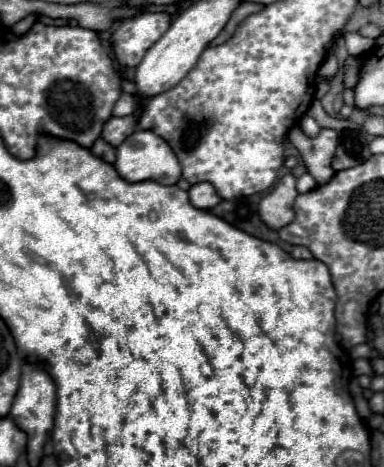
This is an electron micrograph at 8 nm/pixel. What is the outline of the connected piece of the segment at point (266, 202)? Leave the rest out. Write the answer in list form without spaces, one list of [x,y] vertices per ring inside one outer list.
[[[291,173],[283,175],[275,189],[265,195],[259,203],[259,219],[269,227],[269,229],[281,229],[289,221],[293,221],[293,201],[297,197],[295,189],[295,177]]]

